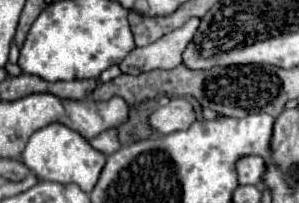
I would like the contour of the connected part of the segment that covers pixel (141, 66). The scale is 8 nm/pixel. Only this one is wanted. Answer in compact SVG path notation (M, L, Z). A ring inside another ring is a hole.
M190 18L182 28L172 30L170 34L162 36L160 40L144 46L144 48L134 48L122 62L120 70L122 74L142 74L150 70L172 70L182 62L182 52L186 44L194 38L196 28L200 20Z

